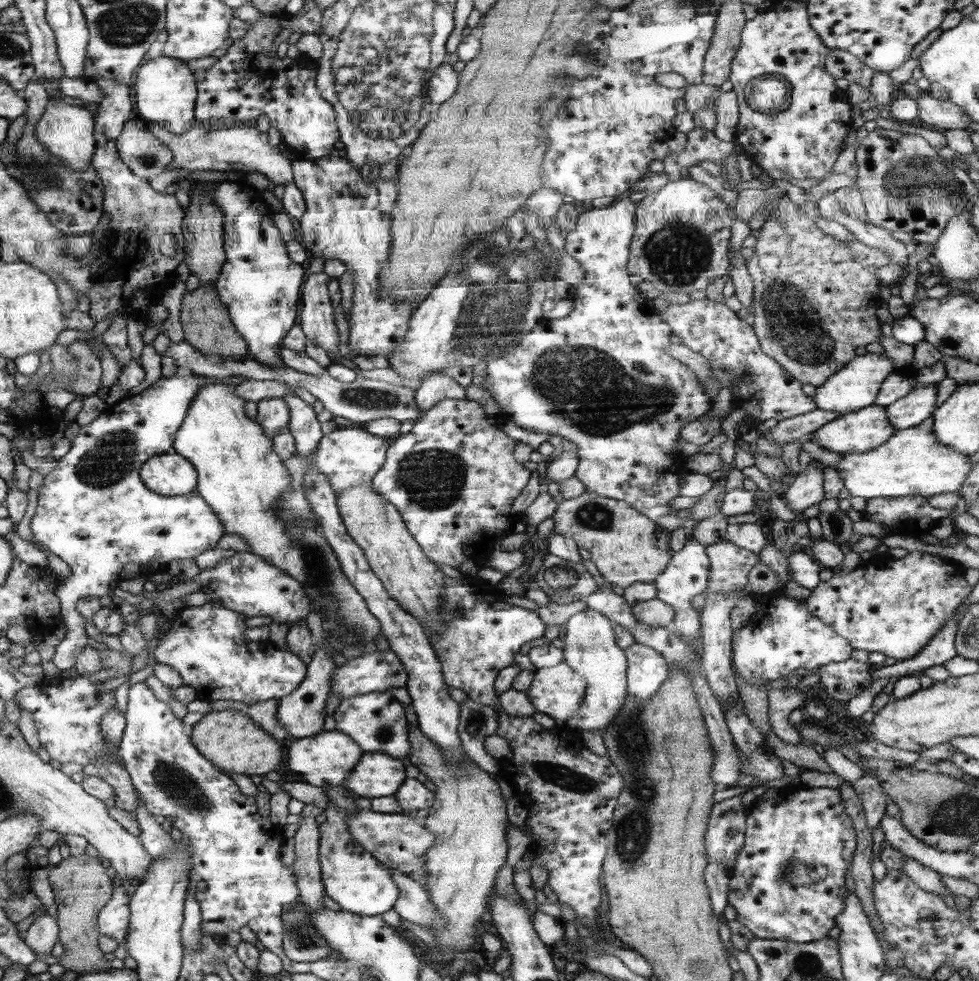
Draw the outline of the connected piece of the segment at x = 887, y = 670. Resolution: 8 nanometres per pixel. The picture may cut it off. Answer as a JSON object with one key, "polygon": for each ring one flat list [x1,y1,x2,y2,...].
{"polygon":[[956,611,953,617,945,622,942,629,930,640,930,643,924,647,922,653,908,660,896,661,890,666,873,667,871,671,872,680,878,678,892,678,892,676,910,676,911,674,922,674,930,666,940,666,947,660,954,658,957,655,957,634,958,628,956,620,960,613]]}

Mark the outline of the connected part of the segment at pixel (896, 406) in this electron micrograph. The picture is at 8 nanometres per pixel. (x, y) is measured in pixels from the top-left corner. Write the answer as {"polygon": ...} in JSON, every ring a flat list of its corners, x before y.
{"polygon":[[935,383,916,384,904,398,885,406,890,424,897,430,918,426,932,416,938,395]]}

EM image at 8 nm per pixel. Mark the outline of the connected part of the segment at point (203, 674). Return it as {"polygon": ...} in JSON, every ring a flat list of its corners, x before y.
{"polygon":[[210,602,197,607,186,606,174,618,166,618,172,622,172,627,163,633,160,630,160,637,156,636,156,662,167,664,177,670,182,677,183,685,194,688,198,699,234,700,251,705,258,701,280,700,289,696,305,680,308,672,307,663,290,651,279,649,269,640,250,642,244,634,248,628,246,619,247,616,242,613]]}

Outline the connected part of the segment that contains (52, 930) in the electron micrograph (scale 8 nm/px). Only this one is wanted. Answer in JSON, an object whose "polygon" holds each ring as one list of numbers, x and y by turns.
{"polygon":[[42,913,24,932,23,938,36,954,50,955,59,941,59,922,49,913]]}

